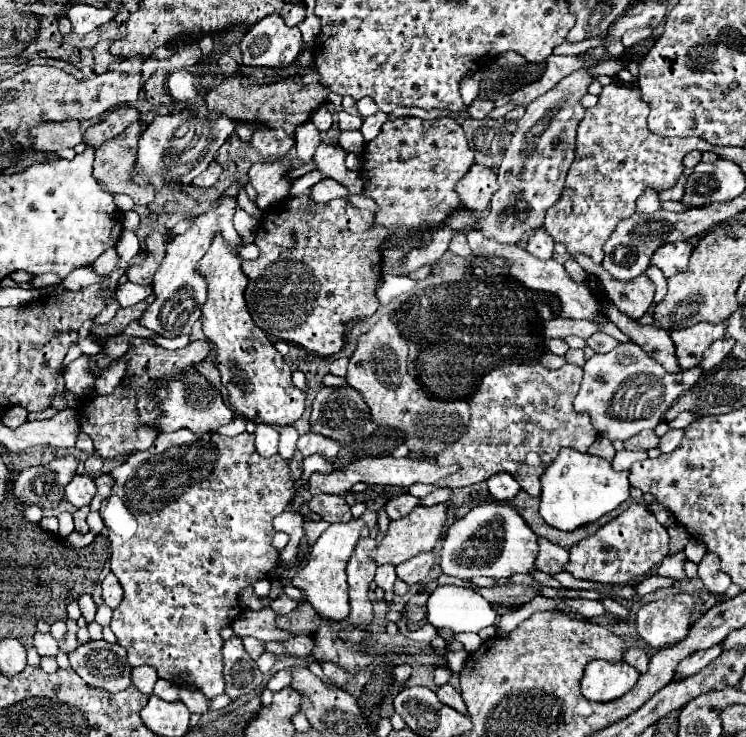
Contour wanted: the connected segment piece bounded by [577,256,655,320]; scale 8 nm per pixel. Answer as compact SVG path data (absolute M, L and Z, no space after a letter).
M577 256L577 262L595 278L599 278L605 296L609 302L613 302L625 316L637 320L639 316L643 316L649 306L653 304L653 294L655 294L655 284L645 276L637 276L629 282L621 282L615 280L607 274L607 270L603 266L595 266L587 256Z

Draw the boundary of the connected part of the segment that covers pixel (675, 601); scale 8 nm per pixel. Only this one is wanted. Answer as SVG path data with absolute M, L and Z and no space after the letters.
M683 590L669 594L663 600L641 604L637 612L637 634L653 650L673 646L687 636L693 612L695 596Z

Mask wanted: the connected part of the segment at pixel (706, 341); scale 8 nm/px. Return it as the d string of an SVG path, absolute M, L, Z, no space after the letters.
M701 322L691 328L673 330L673 332L669 332L669 336L675 342L679 366L683 370L687 370L687 368L697 366L697 362L701 362L703 352L711 346L711 342L725 336L725 322L721 322L721 324Z

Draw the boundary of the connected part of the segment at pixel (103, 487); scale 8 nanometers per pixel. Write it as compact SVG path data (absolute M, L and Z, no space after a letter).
M101 474L95 478L95 484L97 484L97 494L95 498L91 500L91 510L99 510L99 504L111 494L111 488L113 488L113 478L109 474Z

